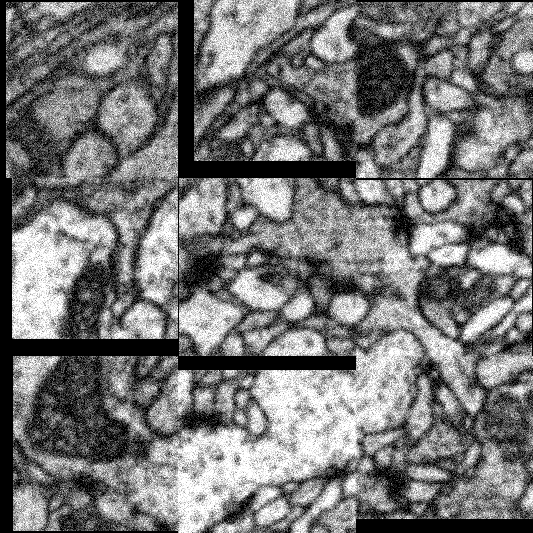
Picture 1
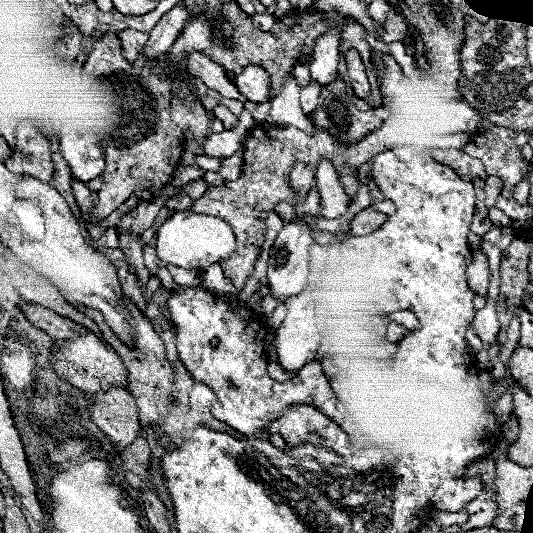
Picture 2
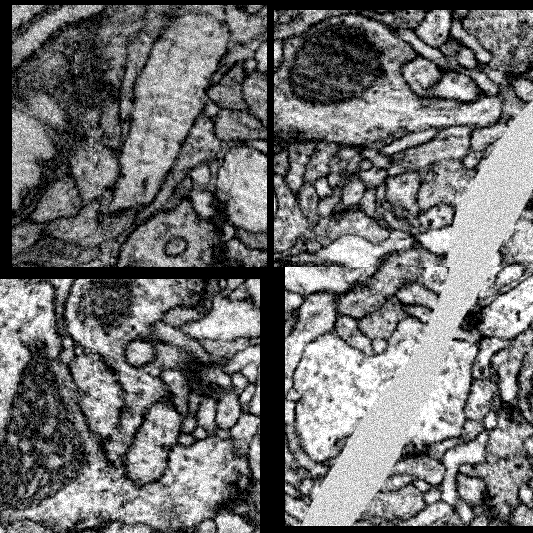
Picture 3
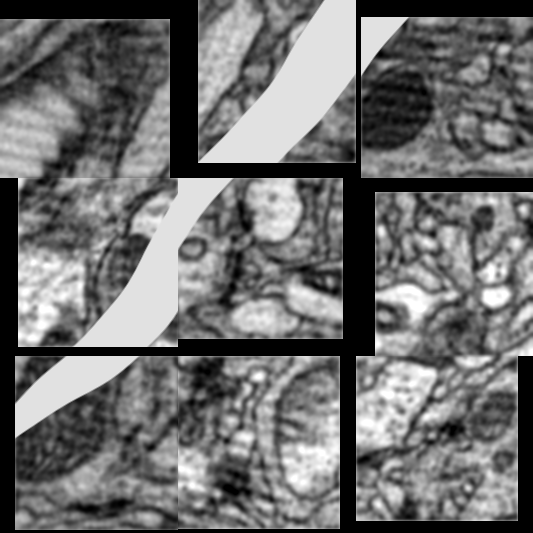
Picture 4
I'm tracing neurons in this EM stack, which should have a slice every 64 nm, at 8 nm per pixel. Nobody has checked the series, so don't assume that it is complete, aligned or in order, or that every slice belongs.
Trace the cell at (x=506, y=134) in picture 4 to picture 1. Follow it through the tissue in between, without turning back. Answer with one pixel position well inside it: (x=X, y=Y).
(x=445, y=95)

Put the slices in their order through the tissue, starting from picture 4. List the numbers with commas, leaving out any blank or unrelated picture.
4, 3, 2, 1

